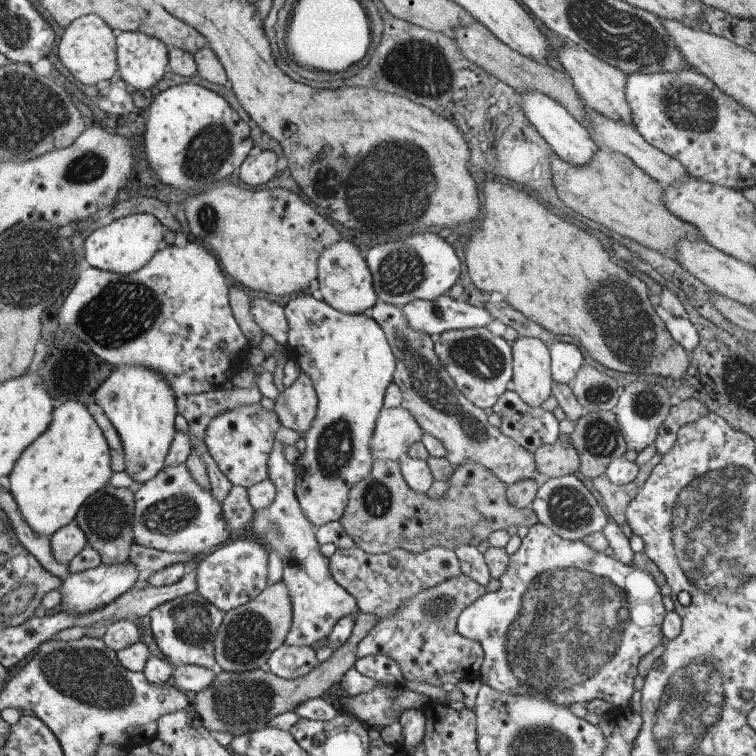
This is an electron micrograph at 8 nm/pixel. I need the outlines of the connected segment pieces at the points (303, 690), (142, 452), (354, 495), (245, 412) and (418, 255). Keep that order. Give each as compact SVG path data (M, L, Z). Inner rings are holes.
M360 612L355 620L351 638L342 646L334 649L328 660L319 662L316 668L312 668L306 676L285 679L276 676L266 668L241 673L221 670L206 690L191 695L193 702L191 707L201 717L203 725L210 732L228 732L228 734L238 737L263 729L276 716L283 715L284 712L294 712L300 704L306 703L312 698L322 697L326 691L337 686L343 676L354 667L358 658L357 650L360 641L370 634L378 620L379 617L371 615L369 612L366 614Z
M116 366L97 388L94 400L98 406L102 406L104 414L119 432L120 440L122 440L127 454L126 474L137 484L144 484L158 475L166 466L167 454L177 431L175 419L178 418L178 400L175 396L175 389L172 388L167 377L160 376L160 372L154 372L152 368L146 368L146 366L130 366L125 369L122 366Z
M374 460L371 474L351 488L350 502L340 520L346 534L354 540L364 552L375 555L388 553L394 549L404 549L406 552L420 554L430 548L447 548L455 551L458 546L478 545L482 540L500 529L508 530L511 526L524 526L524 509L512 506L508 500L508 485L498 476L478 462L464 462L454 468L448 483L444 498L436 500L427 493L416 492L404 480L401 461Z
M238 403L232 410L218 414L205 430L204 440L216 464L235 486L245 489L254 487L270 478L270 460L274 453L274 434L280 427L279 417L272 410L266 410L260 403Z
M432 232L378 244L368 249L365 255L375 277L378 300L400 308L414 300L434 300L447 294L462 272L456 252L445 239Z

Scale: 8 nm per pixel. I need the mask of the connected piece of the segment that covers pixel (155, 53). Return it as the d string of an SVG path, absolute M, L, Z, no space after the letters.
M132 29L118 35L121 79L140 92L159 83L168 68L164 42Z

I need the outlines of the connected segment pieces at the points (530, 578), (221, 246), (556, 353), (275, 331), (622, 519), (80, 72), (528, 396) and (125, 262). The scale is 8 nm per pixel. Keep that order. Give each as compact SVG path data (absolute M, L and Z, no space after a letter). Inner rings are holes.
M538 522L529 527L529 532L521 539L520 548L509 556L509 564L499 578L500 589L481 596L472 603L458 620L458 631L470 640L479 641L486 653L482 671L479 675L482 685L488 685L498 692L513 692L519 694L535 694L537 697L547 697L554 704L569 707L570 704L588 704L592 700L605 700L614 709L628 708L632 704L632 696L636 696L636 676L640 676L640 664L644 664L644 656L654 648L665 644L663 633L666 610L664 609L664 596L660 594L660 584L656 584L650 573L638 567L625 565L616 558L605 553L596 552L591 545L583 540L564 540L559 534L552 532L548 525Z
M232 181L206 192L180 195L190 232L215 252L224 272L254 292L288 296L307 292L317 279L320 255L340 240L338 230L296 193L280 188L244 188Z
M554 342L552 344L552 376L557 383L572 384L584 358L575 344Z
M250 296L250 312L256 324L262 328L264 334L276 340L278 346L284 347L288 342L290 324L284 318L284 309L280 304L268 300L268 298L258 298Z
M656 453L648 462L639 467L639 472L634 482L624 486L614 484L607 474L600 474L592 480L594 488L596 488L601 502L605 504L608 516L612 516L613 520L622 525L627 522L627 507L630 502L636 498L636 494L642 488L646 479L650 476L652 469L662 460L662 454Z
M98 14L79 17L65 28L58 44L58 58L82 84L98 84L112 78L116 74L116 44L111 26Z
M518 336L513 342L513 391L532 408L540 407L550 396L550 352L544 342L534 337Z
M134 213L116 219L86 238L83 263L88 267L121 275L139 271L151 262L152 255L158 250L158 244L164 238L164 227L158 222L158 217L150 213Z

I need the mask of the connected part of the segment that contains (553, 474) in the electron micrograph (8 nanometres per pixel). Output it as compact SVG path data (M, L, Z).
M560 439L552 444L543 444L534 454L539 473L550 479L566 476L579 470L579 451Z

